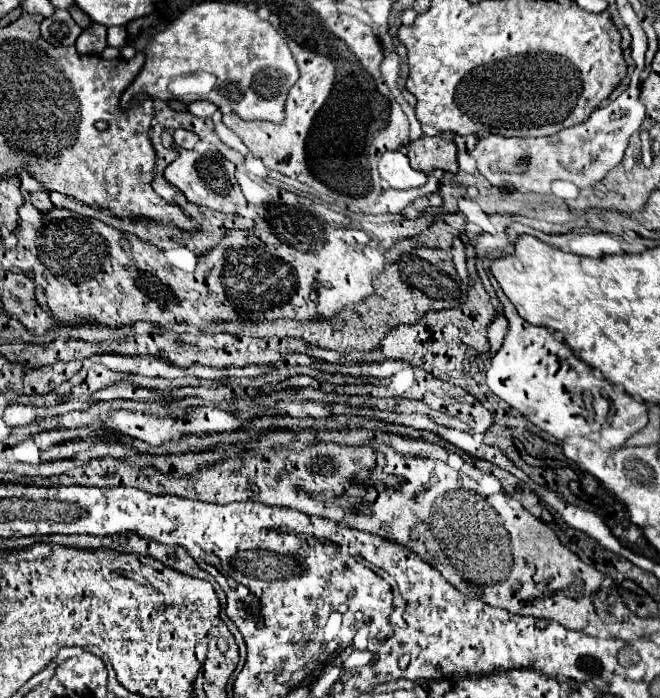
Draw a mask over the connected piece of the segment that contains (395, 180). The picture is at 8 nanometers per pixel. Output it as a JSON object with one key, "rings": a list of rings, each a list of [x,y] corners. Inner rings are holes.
{"rings":[[[403,148],[385,152],[379,160],[379,172],[381,172],[381,178],[387,180],[389,186],[397,190],[421,188],[427,182],[427,176],[423,172],[417,172],[411,168]]]}

